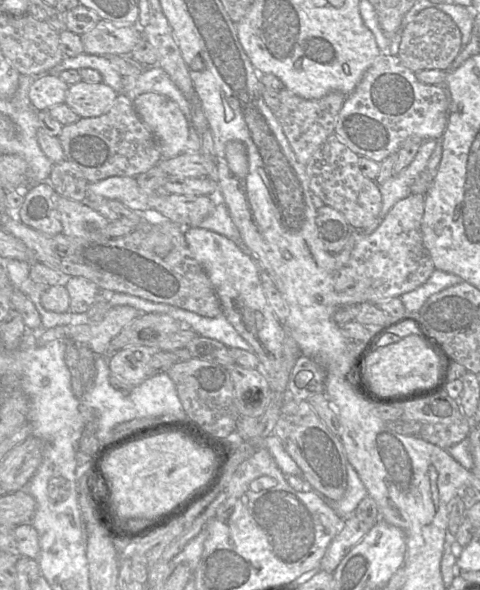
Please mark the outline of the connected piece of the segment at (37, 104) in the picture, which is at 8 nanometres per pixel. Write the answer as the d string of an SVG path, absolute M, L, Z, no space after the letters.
M58 74L40 75L29 88L29 98L37 111L47 111L65 102L68 88Z

